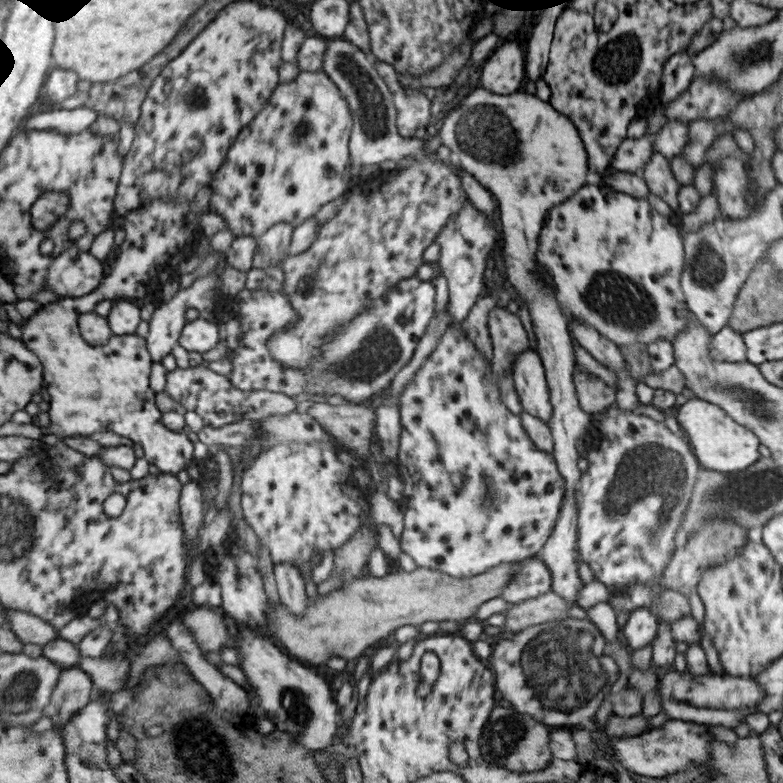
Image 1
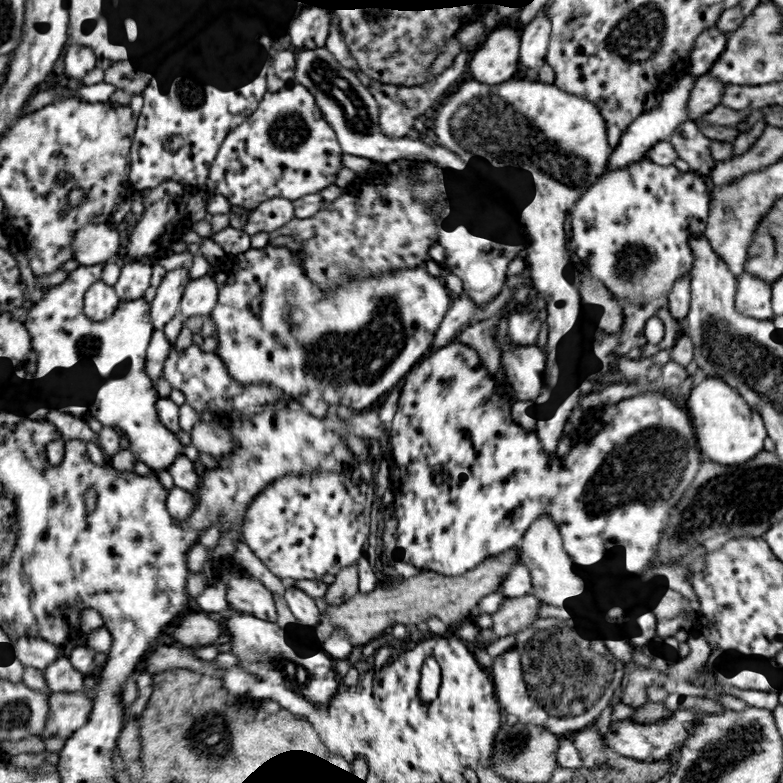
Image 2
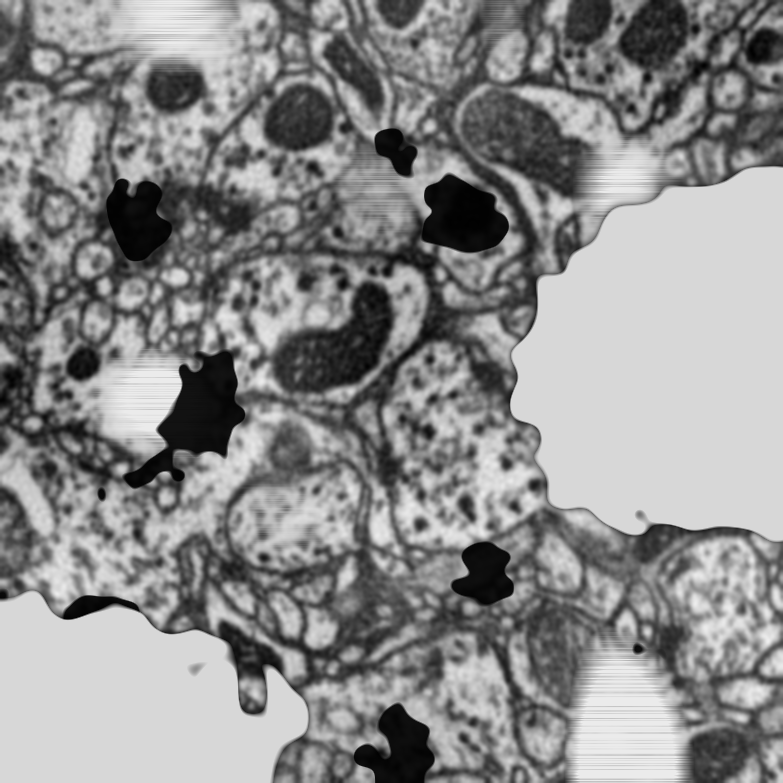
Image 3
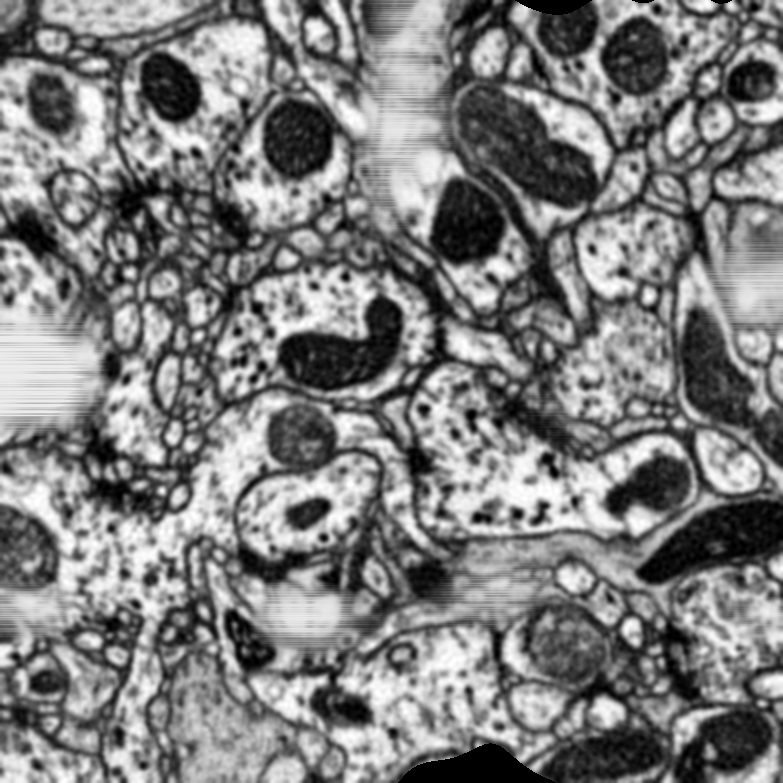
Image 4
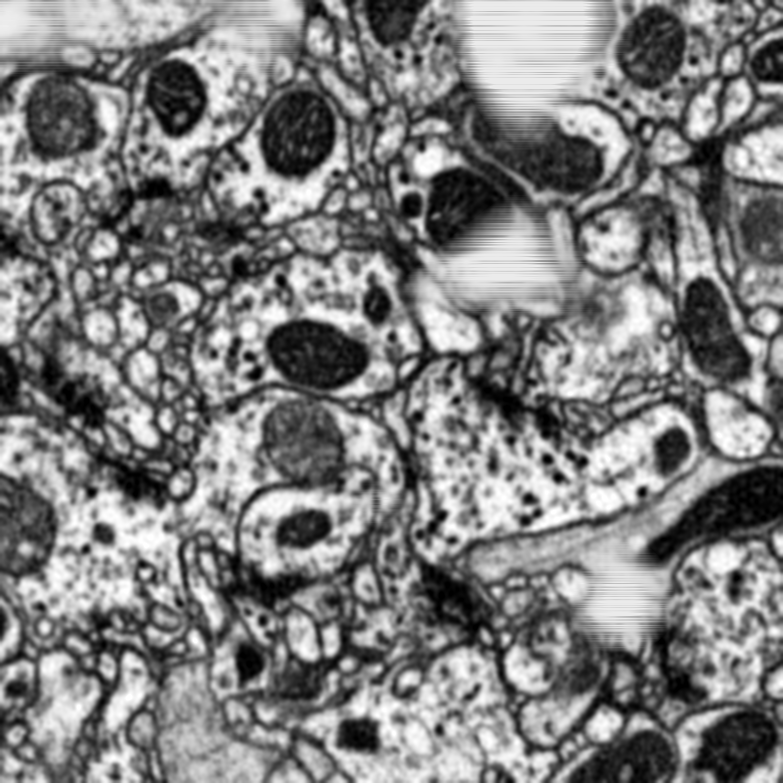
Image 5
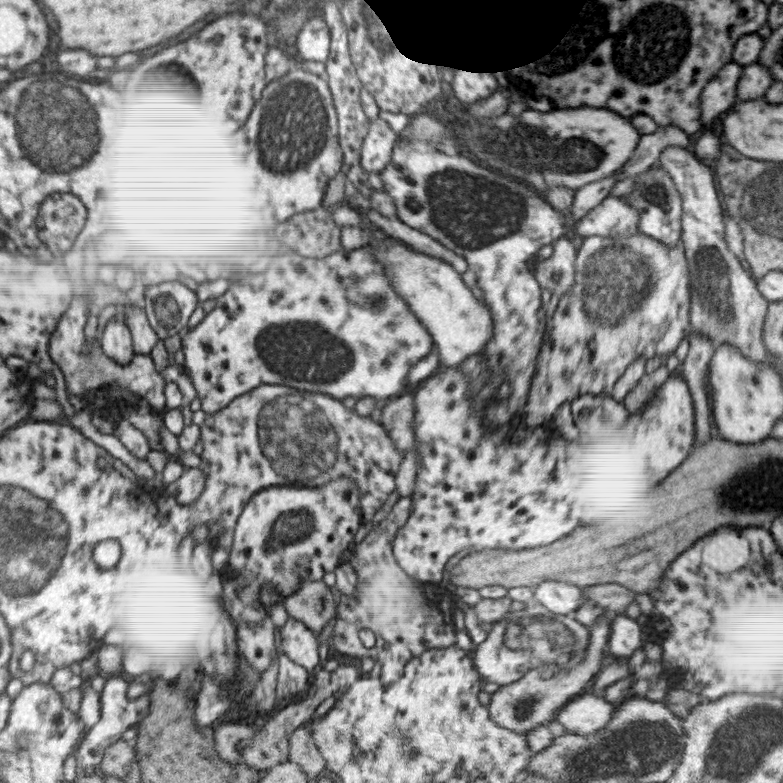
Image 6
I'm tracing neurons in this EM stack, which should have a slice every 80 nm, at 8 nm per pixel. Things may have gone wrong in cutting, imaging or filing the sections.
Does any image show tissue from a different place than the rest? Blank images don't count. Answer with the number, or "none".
none

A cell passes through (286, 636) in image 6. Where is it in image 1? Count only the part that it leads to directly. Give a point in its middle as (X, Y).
(290, 588)

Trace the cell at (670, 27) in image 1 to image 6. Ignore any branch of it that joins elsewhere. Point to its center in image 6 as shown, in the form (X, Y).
(633, 36)

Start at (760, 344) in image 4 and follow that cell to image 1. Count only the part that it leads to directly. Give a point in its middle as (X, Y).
(727, 347)

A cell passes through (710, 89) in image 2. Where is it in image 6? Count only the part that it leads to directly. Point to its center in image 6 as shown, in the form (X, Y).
(755, 79)

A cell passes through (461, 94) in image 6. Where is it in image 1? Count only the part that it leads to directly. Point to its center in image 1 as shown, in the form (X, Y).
(504, 73)

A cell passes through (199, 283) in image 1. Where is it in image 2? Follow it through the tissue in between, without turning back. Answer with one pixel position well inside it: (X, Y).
(165, 303)

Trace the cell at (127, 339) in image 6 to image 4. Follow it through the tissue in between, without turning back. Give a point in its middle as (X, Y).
(125, 324)

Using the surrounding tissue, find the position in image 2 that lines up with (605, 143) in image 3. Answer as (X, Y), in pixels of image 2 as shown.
(597, 139)

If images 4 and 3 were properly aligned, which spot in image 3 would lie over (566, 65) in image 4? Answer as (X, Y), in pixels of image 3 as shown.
(585, 59)

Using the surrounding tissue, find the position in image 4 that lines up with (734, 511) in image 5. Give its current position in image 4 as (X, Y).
(731, 539)

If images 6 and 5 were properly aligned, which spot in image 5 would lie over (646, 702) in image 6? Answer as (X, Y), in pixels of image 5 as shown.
(649, 711)

